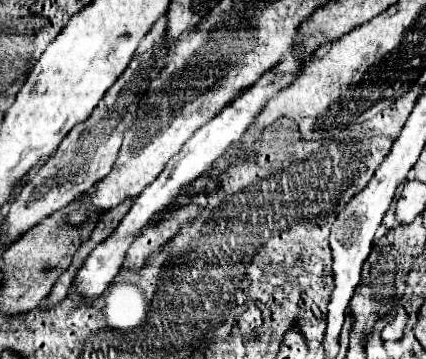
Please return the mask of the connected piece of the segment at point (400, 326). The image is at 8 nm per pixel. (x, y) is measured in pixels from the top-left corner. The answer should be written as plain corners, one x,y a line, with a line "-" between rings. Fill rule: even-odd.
399,307
395,319
393,319
393,321
391,321
383,331
381,331
381,337
383,337
385,341
399,341
399,339
403,337
403,333
405,333
407,319
409,319
407,311
405,311
403,307

